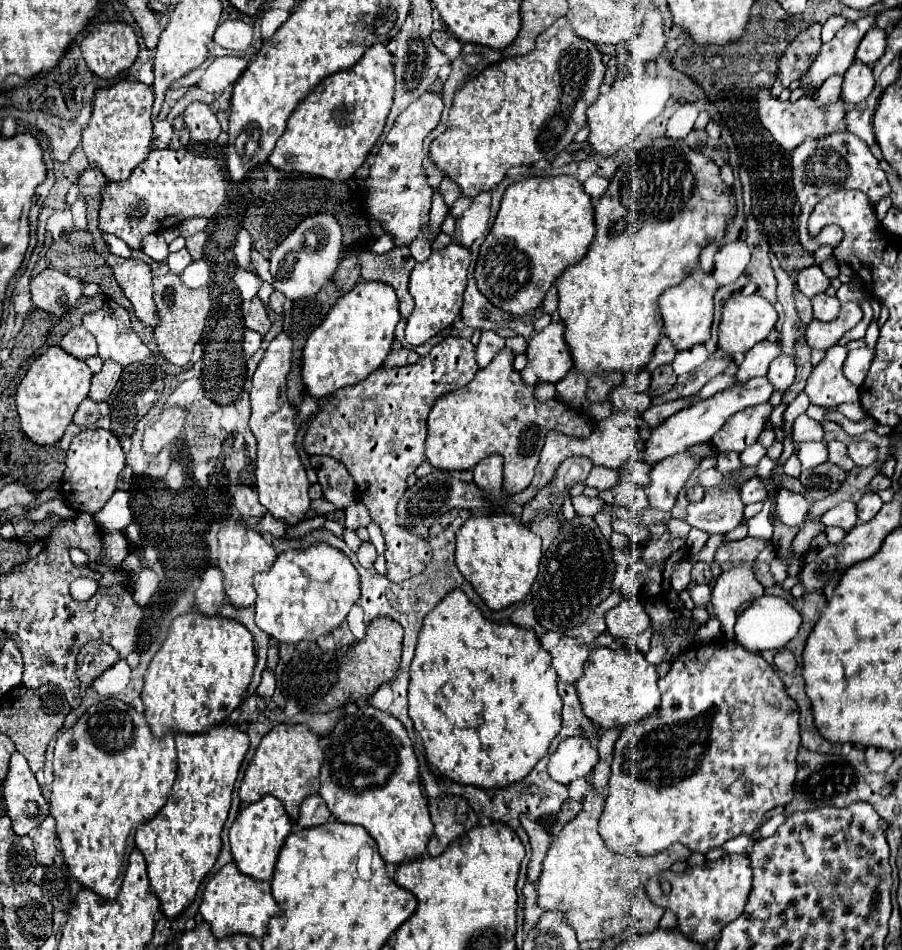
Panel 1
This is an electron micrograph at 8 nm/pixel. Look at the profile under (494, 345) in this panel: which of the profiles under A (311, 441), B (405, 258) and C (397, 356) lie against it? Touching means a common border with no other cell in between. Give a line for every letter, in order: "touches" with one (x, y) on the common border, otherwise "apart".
A: touches (475, 357)
B: apart
C: apart

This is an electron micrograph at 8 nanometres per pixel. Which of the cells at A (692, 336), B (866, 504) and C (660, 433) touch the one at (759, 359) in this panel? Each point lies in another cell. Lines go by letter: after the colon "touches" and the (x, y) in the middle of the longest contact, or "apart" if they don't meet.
A: apart
B: apart
C: touches (751, 378)

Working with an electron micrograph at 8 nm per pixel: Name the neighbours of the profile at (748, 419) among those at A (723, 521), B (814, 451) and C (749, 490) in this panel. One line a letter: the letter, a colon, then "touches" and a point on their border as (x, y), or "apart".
A: apart
B: apart
C: apart

